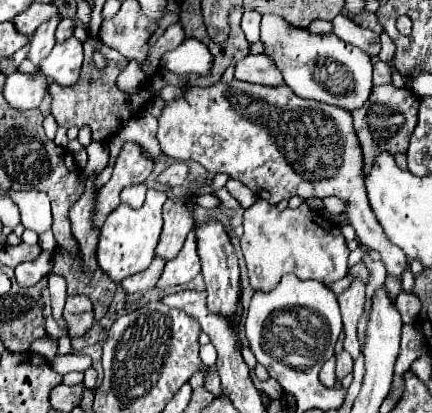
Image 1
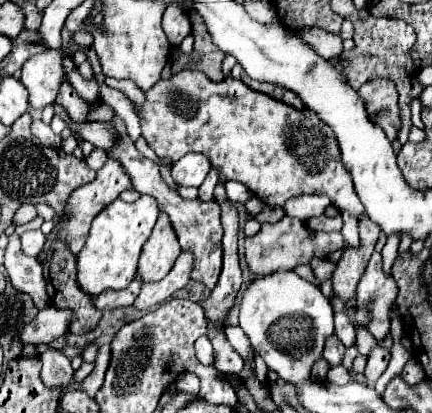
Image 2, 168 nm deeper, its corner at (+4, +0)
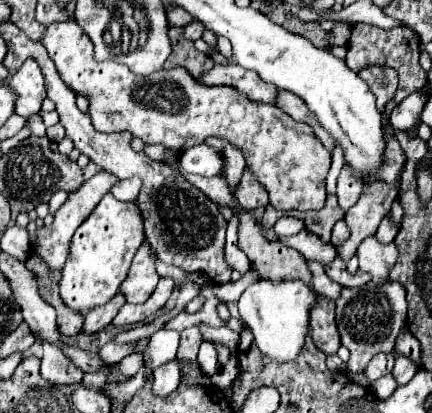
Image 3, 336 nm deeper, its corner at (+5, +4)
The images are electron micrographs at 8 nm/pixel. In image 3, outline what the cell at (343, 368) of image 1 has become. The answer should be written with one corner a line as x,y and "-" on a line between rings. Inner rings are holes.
316,293
316,303
310,309
310,335
314,345
332,355
340,347
340,335
334,323
334,301

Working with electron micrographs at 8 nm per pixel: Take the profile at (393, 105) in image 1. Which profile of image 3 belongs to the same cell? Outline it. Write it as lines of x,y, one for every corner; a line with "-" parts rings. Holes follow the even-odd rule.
366,65
360,73
360,79
364,79
370,87
370,91
376,95
378,109
384,111
386,103
394,97
398,88
398,74
390,67
380,67
380,65

